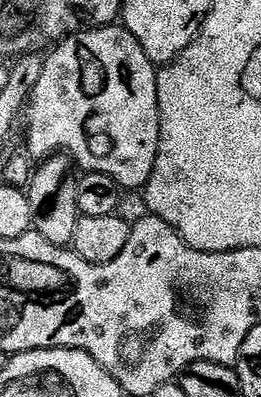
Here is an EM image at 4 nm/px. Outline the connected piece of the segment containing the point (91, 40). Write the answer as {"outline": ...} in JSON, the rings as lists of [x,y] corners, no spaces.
{"outline":[[[122,26],[79,30],[76,36],[68,35],[58,43],[51,53],[46,53],[41,78],[37,78],[37,86],[33,86],[31,99],[25,107],[26,155],[42,162],[49,156],[66,154],[76,169],[109,174],[109,178],[124,190],[146,188],[157,162],[161,138],[157,65],[148,58],[145,50],[141,50],[141,42]]]}

